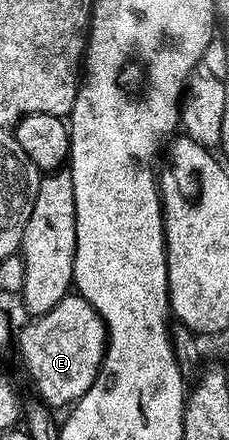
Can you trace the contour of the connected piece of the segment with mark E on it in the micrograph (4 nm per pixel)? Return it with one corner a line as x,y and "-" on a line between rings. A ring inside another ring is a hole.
72,292
61,302
54,304
50,312
33,317
31,321
32,323
18,334
20,358
24,361
24,370
28,373
29,380
36,385
37,392
41,394
37,395
49,407
64,405
67,407
74,404
88,391
90,384
94,384
100,365
104,362
104,351
108,349
108,330
104,327
102,316
98,316
98,312
85,298

